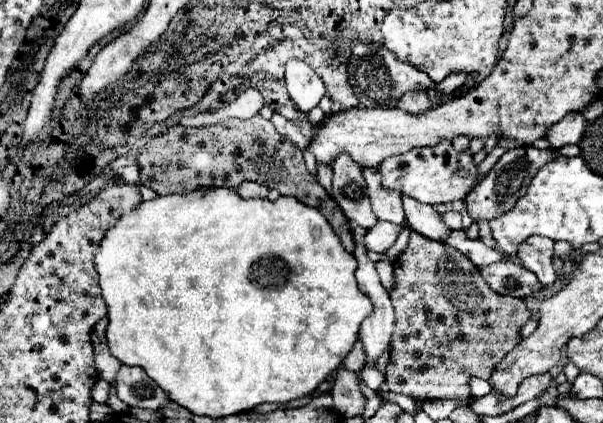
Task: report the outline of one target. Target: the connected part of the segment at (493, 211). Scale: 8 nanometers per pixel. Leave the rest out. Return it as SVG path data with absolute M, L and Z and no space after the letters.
M521 147L521 149L513 149L507 151L491 169L491 173L479 181L479 185L467 195L467 209L471 219L477 221L491 221L493 217L499 217L501 213L507 213L509 209L513 209L515 201L519 201L525 195L525 189L529 187L529 181L535 177L535 173L539 171L541 165L553 161L557 155L555 151L547 149L547 151L539 151L535 147Z

